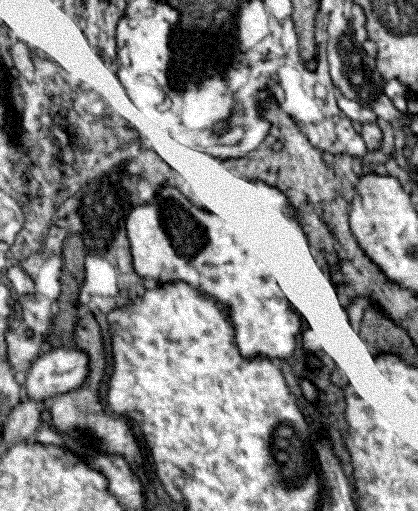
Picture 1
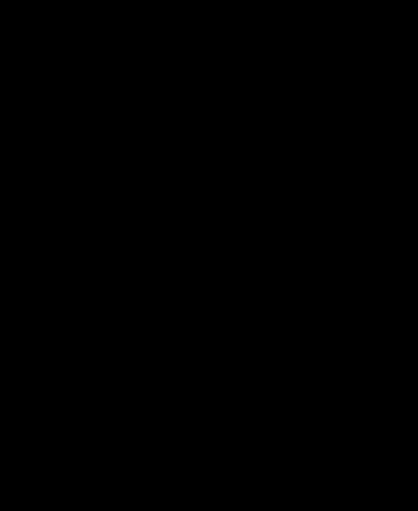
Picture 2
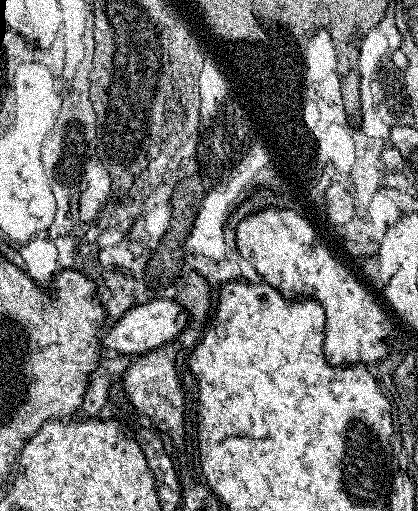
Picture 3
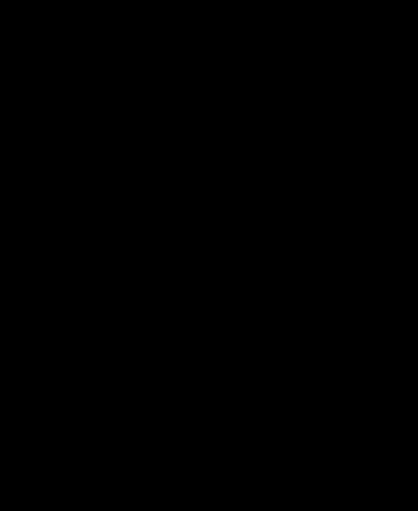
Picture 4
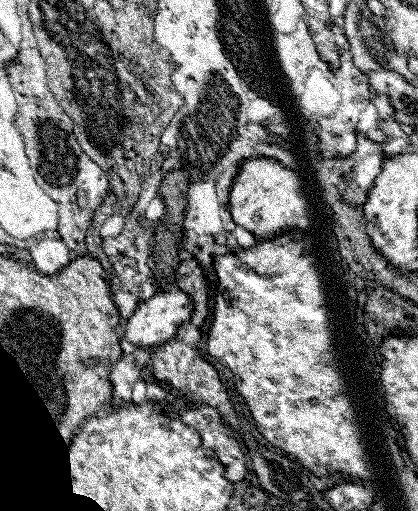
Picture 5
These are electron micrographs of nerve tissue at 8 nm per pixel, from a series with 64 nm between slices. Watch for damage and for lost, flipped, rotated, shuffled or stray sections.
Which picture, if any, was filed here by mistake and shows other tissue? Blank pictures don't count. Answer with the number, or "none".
none

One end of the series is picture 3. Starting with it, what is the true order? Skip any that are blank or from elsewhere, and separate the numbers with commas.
3, 5, 1

